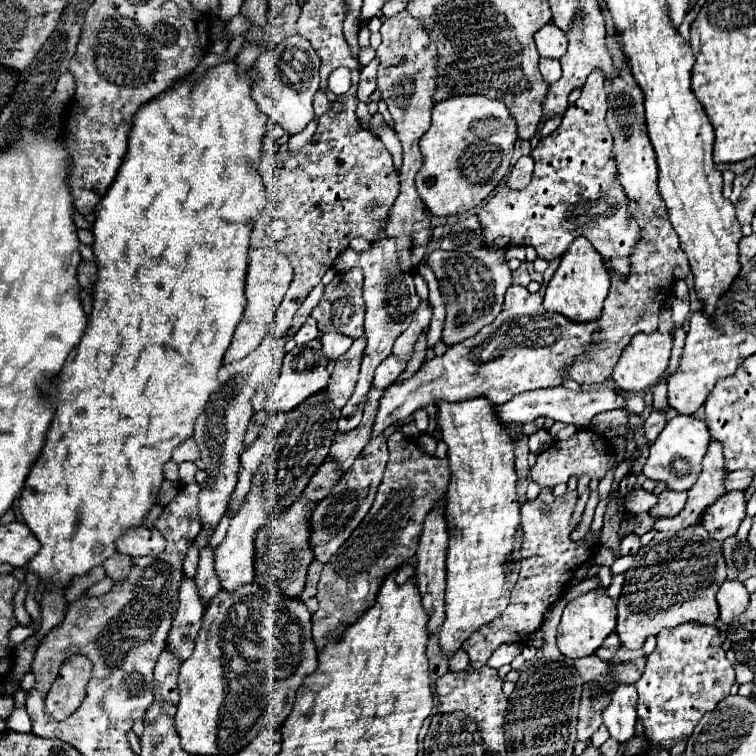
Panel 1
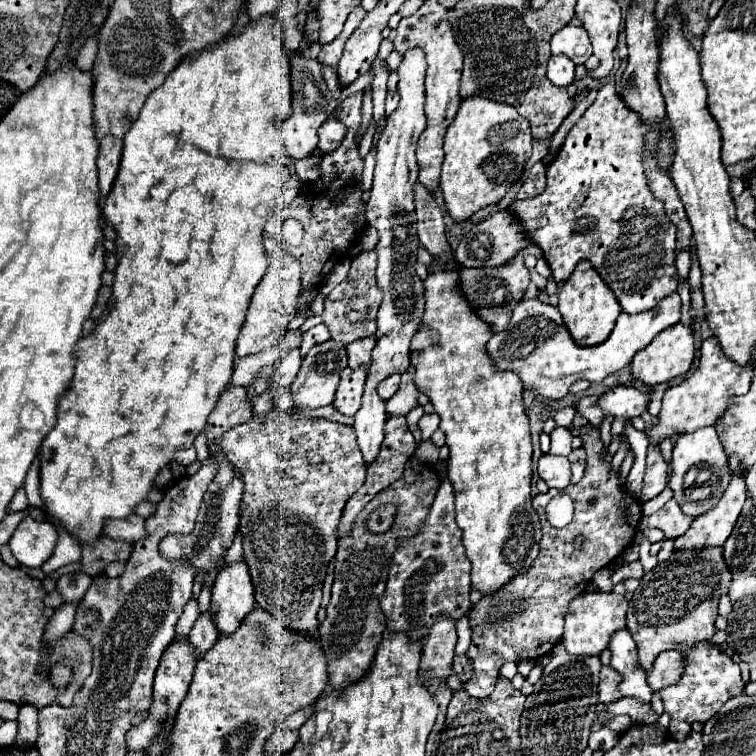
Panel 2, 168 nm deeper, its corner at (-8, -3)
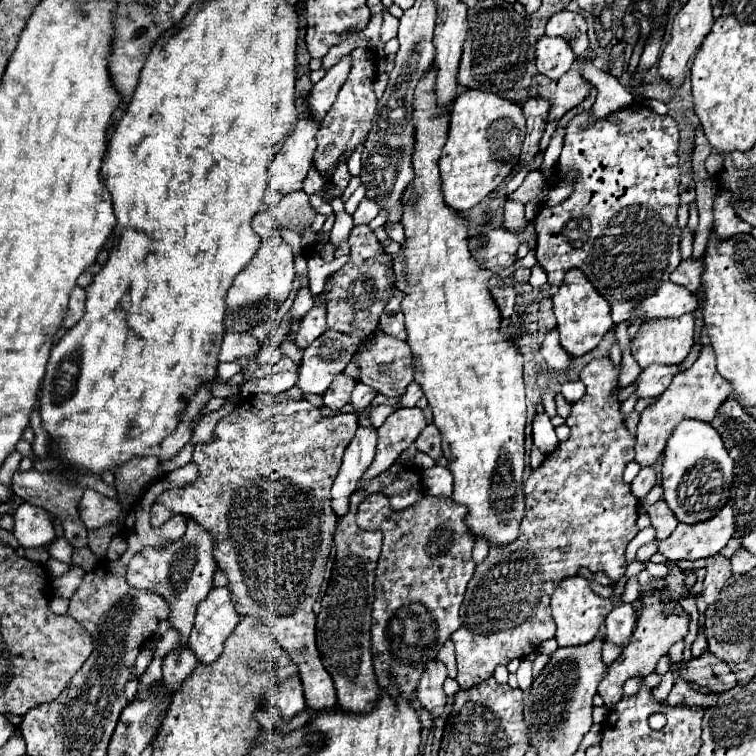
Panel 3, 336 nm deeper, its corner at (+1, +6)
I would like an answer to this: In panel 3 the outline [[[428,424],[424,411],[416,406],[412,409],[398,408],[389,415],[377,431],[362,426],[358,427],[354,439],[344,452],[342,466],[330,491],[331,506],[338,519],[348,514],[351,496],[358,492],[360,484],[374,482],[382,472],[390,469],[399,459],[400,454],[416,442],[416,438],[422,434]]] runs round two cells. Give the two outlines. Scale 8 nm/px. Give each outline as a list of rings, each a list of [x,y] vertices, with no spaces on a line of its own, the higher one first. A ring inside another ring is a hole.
[[[417,406],[412,409],[398,408],[390,414],[377,430],[375,458],[360,484],[374,482],[382,472],[390,469],[400,454],[416,442],[428,424],[424,411]]]
[[[359,426],[344,452],[342,466],[330,491],[331,506],[338,519],[349,512],[351,496],[358,492],[363,475],[374,461],[377,440],[377,431]]]

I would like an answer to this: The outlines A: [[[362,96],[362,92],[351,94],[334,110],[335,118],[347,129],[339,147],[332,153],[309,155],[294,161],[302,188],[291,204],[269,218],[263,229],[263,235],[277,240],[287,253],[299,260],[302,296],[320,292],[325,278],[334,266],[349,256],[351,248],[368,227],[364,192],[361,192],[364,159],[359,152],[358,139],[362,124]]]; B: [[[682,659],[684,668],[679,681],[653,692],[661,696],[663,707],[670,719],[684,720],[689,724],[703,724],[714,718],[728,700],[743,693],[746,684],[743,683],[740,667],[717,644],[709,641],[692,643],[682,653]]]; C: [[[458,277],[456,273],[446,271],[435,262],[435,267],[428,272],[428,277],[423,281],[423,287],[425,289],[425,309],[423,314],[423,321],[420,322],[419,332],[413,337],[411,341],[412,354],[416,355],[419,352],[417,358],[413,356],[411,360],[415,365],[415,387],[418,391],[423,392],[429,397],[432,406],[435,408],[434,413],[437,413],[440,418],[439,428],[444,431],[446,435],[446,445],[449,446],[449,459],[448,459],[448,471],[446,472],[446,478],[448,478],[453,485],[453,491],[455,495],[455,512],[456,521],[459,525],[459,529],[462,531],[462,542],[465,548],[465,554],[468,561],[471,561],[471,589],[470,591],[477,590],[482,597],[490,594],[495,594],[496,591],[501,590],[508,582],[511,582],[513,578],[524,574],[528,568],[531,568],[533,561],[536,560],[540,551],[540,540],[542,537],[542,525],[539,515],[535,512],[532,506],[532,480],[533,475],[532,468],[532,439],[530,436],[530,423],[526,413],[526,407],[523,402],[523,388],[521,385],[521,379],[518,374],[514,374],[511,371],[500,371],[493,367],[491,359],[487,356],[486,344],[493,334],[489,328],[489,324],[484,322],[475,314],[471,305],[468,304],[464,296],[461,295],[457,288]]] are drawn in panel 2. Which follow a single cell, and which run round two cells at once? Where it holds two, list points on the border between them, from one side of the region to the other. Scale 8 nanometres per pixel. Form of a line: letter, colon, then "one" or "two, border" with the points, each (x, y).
A: two, border (321, 154), (318, 165), (319, 175), (311, 181), (302, 183)
B: one
C: one

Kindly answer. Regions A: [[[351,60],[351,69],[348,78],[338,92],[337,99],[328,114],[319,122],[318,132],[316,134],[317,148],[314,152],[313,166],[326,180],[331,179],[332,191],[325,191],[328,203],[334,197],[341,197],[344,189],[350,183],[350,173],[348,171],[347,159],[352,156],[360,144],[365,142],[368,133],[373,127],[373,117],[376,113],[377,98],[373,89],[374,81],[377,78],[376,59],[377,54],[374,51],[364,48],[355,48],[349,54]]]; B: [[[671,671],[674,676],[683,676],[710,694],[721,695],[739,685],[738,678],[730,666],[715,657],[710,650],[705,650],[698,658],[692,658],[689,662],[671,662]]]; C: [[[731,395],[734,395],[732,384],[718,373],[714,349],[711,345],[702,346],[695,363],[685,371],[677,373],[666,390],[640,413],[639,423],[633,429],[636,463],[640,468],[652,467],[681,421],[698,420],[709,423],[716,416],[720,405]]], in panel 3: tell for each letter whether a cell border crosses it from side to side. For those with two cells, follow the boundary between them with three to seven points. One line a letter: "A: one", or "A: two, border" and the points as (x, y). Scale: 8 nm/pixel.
A: two, border (346, 160), (343, 155), (337, 161), (331, 178)
B: one
C: one

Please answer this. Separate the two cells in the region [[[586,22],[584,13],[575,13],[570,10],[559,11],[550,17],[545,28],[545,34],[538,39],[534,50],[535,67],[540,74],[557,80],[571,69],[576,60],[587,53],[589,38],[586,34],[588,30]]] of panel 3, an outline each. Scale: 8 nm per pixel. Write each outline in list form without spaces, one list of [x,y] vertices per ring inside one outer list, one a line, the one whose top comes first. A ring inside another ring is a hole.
[[[559,11],[559,13],[550,17],[545,28],[545,35],[566,39],[574,51],[575,58],[578,60],[583,54],[587,53],[589,48],[589,38],[586,34],[588,25],[586,22],[582,12]]]
[[[543,34],[536,42],[534,60],[540,74],[557,80],[571,69],[577,59],[566,39]]]

